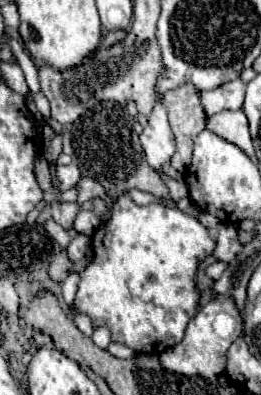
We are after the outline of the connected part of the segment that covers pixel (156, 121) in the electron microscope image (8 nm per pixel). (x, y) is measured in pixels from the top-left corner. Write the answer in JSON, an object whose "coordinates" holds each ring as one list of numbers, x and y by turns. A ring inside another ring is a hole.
{"coordinates":[[155,105,153,113,149,115,149,125,141,133,141,145,145,149,149,165,155,171,159,171,159,167,171,159,175,151,175,139,161,105]]}

